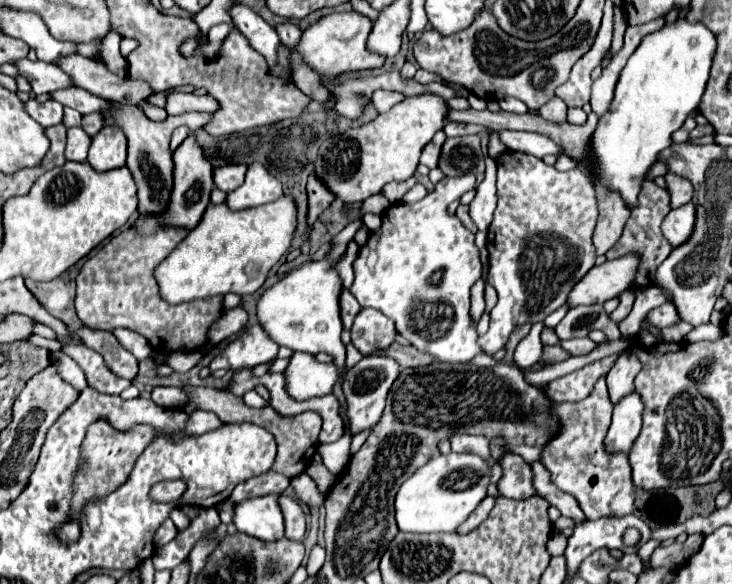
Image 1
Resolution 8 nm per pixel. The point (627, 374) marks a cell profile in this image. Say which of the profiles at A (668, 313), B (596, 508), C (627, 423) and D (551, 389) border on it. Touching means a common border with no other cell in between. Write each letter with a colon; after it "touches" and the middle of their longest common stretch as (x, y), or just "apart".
A: apart
B: touches (607, 391)
C: touches (622, 397)
D: touches (613, 365)

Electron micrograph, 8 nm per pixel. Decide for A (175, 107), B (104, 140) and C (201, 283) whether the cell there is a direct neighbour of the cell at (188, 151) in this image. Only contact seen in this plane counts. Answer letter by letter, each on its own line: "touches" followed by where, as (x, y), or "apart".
A: apart
B: apart
C: touches (201, 217)

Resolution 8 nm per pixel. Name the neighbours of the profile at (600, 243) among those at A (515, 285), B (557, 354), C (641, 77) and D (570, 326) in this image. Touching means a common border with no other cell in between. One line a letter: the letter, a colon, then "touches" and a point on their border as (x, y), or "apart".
A: touches (596, 222)
B: apart
C: touches (616, 194)
D: apart

